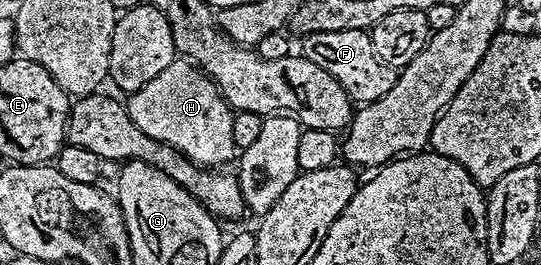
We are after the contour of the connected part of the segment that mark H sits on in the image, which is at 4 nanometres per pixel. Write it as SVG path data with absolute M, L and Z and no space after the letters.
M173 60L170 62L162 72L155 75L153 80L145 84L145 88L134 91L126 99L125 105L131 114L131 119L137 124L137 128L141 128L141 132L153 136L153 140L161 140L169 144L200 167L219 168L224 165L222 162L236 157L237 149L233 140L234 113L223 98L222 91L215 86L208 75L192 65L190 61Z

